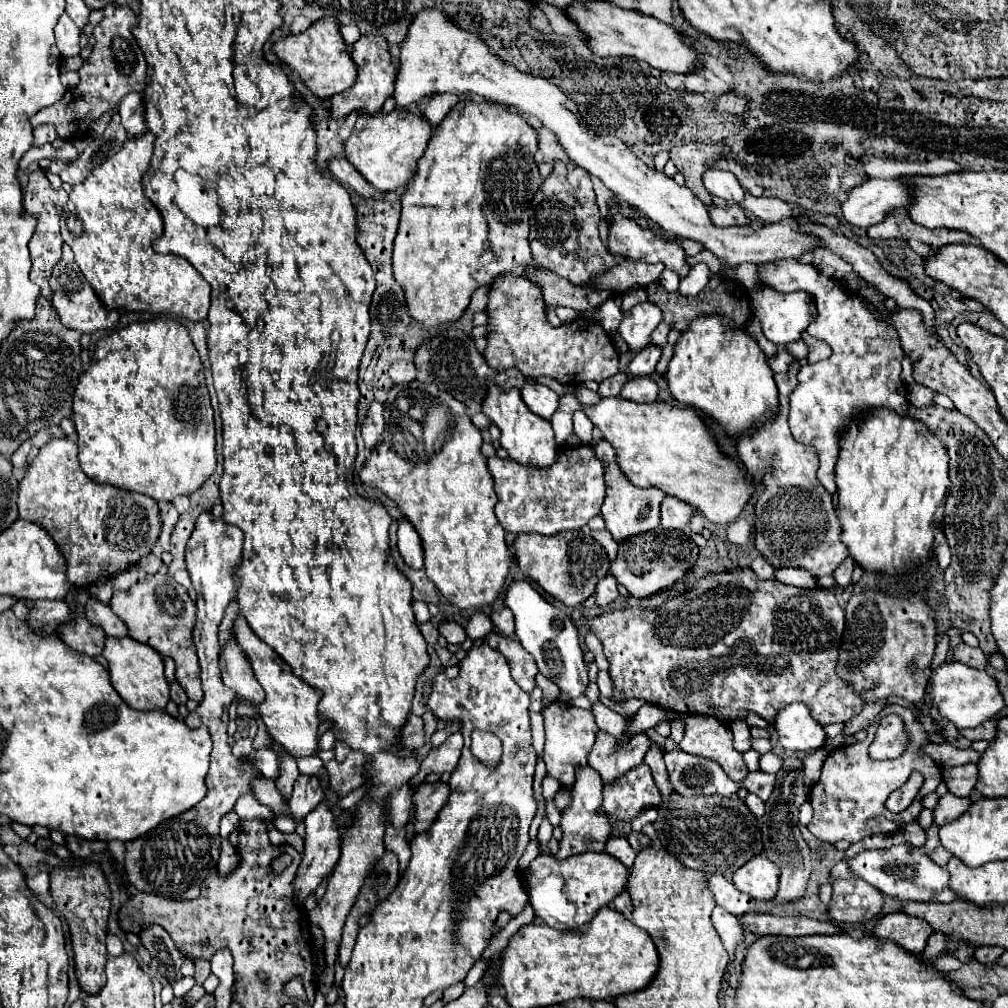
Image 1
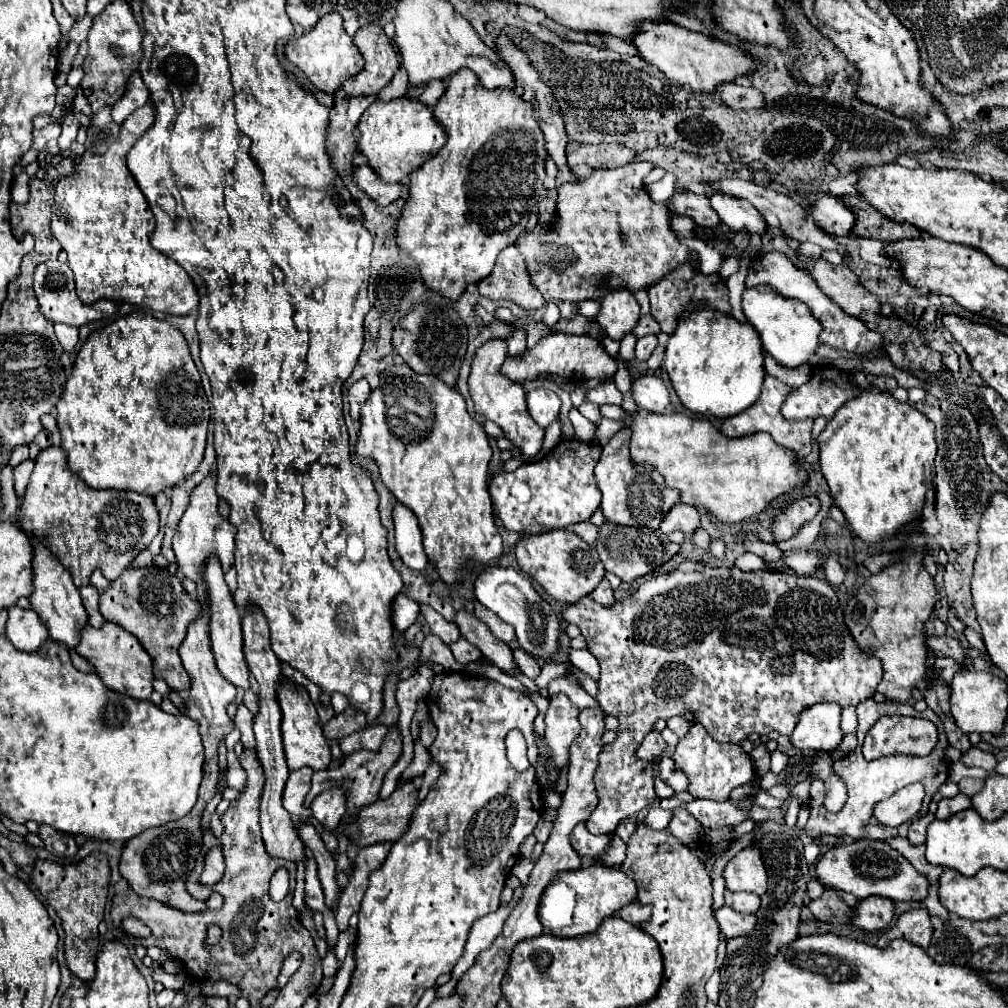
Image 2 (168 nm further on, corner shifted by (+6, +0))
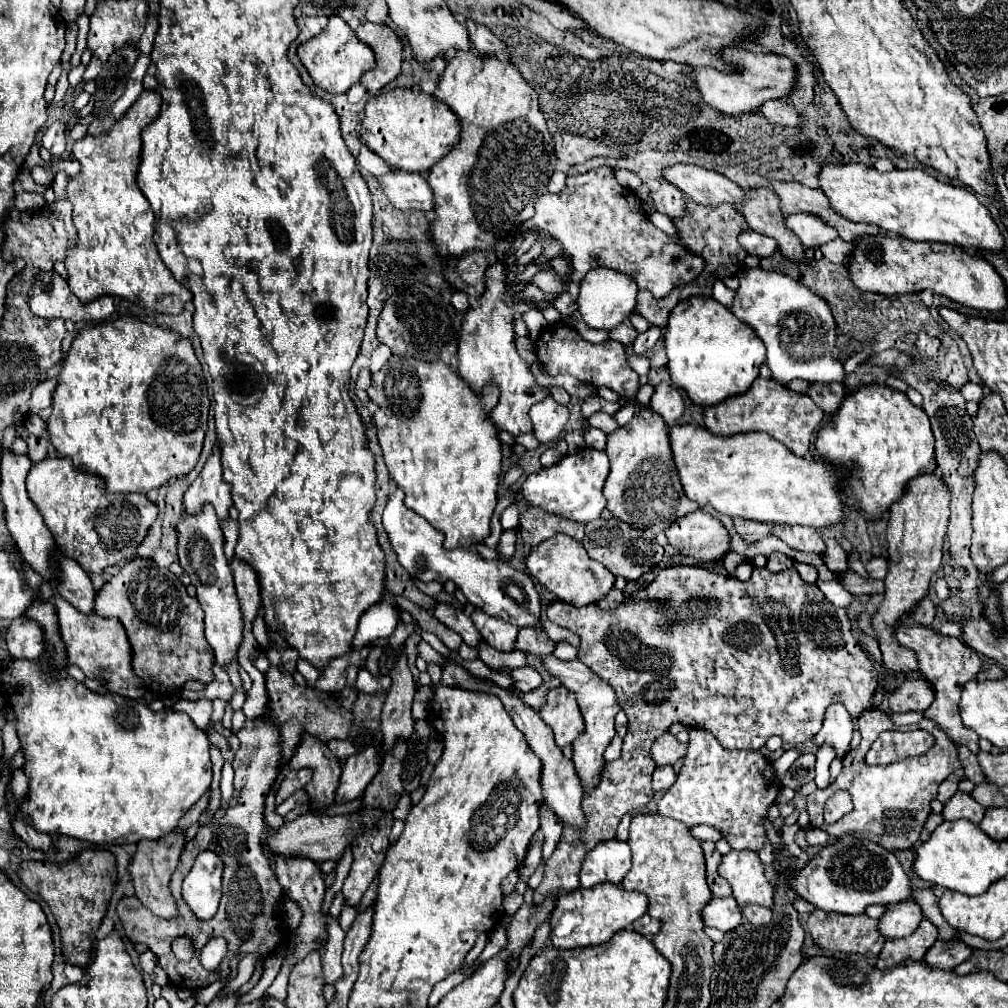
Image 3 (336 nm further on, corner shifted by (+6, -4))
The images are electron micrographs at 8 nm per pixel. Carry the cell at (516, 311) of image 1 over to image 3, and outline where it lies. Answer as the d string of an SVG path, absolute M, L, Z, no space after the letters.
M556 325L546 329L536 341L536 351L538 361L550 375L568 373L590 385L606 385L606 387L614 389L620 397L626 397L626 399L628 397L632 399L640 385L638 375L628 367L622 343L618 343L618 341L606 341L600 345L588 343L570 325Z

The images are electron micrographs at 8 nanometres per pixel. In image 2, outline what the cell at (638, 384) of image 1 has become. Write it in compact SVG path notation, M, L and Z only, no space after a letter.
M646 375L632 381L632 393L638 407L650 413L664 413L670 407L670 391L660 377Z

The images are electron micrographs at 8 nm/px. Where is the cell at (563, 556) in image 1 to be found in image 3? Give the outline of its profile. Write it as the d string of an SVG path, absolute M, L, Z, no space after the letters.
M554 535L536 545L526 557L526 567L530 575L540 581L542 587L554 593L560 601L574 607L598 603L598 599L602 599L614 585L614 575L602 563L590 559L582 543L570 539L568 535Z

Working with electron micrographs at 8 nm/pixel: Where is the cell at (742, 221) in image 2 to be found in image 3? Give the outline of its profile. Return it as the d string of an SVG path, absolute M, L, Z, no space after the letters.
M746 229L742 231L742 235L738 235L738 241L740 245L750 253L750 255L756 255L756 257L770 257L778 245L776 245L776 239L770 239L766 235L758 235L756 231L752 229Z

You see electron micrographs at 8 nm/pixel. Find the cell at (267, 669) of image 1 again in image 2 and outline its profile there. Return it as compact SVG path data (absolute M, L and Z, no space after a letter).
M280 685L278 703L280 703L282 715L284 715L284 719L282 719L282 737L284 737L284 751L286 751L286 759L288 759L288 769L296 771L302 765L310 765L314 771L328 769L328 765L332 761L330 745L322 735L318 713L316 713L316 707L310 701L308 693L304 689L298 693L292 685Z

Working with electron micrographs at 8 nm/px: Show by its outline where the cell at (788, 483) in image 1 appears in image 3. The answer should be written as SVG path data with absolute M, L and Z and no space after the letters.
M758 377L748 393L730 397L720 405L708 407L704 411L704 421L710 433L714 435L734 435L734 433L750 433L750 431L764 431L772 435L776 441L784 443L792 453L804 457L810 449L810 439L818 425L822 423L824 413L822 409L808 397L796 391L790 391L786 385L774 379Z

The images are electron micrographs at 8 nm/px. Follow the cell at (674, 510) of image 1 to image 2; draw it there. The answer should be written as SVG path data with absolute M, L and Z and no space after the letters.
M676 503L670 513L664 517L660 529L664 533L672 531L682 531L686 537L694 535L694 531L700 527L700 513L696 507L686 505L686 503Z

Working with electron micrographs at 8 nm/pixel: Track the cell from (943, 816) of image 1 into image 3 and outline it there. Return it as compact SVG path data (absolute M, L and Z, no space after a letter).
M956 793L942 811L942 817L946 821L956 821L956 819L968 819L972 823L980 823L980 819L984 817L984 807L978 805L968 793Z

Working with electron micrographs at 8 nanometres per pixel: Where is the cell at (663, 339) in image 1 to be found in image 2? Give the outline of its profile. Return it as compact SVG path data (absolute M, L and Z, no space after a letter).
M644 315L644 317L638 319L638 323L632 329L632 333L636 337L644 337L644 335L650 335L650 333L660 333L660 327L658 327L658 323L650 315Z

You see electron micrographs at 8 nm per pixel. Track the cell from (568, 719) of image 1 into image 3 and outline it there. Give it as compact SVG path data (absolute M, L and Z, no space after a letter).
M564 687L548 691L546 705L540 711L540 717L552 729L558 747L572 745L572 741L578 739L578 735L582 735L584 731L584 721L574 693L566 691Z

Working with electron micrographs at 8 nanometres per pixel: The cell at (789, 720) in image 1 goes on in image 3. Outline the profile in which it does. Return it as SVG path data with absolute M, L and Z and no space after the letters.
M834 703L826 709L822 729L812 737L814 745L830 745L836 751L836 757L844 757L850 751L852 739L852 717L844 705Z

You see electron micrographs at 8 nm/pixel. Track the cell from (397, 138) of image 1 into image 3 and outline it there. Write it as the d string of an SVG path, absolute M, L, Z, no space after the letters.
M392 89L370 97L360 137L368 149L382 157L392 169L422 173L438 163L460 141L460 121L432 95L410 89Z

